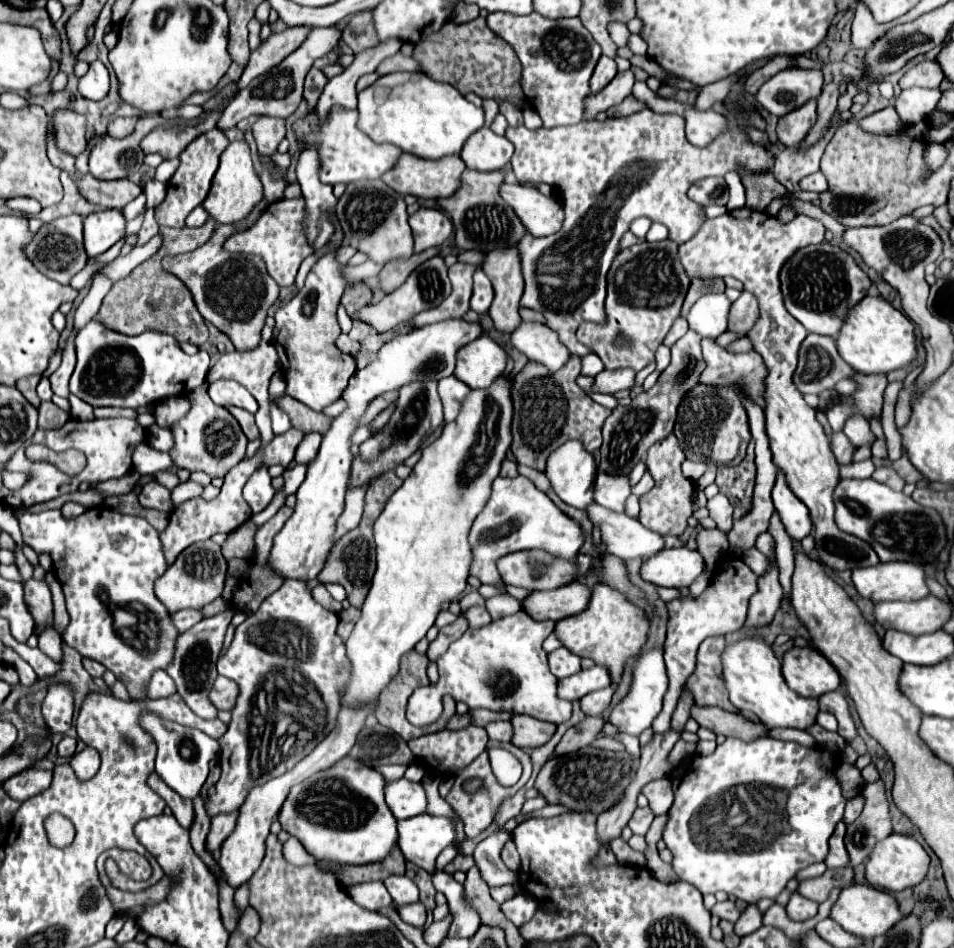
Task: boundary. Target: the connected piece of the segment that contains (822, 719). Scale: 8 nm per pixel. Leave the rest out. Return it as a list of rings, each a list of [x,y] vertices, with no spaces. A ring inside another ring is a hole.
[[[820,712],[818,718],[816,718],[816,722],[818,722],[824,730],[836,732],[836,728],[838,728],[838,722],[836,722],[836,718],[834,718],[830,712]]]

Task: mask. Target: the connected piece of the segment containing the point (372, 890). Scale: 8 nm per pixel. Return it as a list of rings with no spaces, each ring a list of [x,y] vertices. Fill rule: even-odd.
[[[364,882],[364,884],[354,884],[348,888],[348,896],[360,904],[362,908],[370,912],[378,912],[384,906],[392,904],[392,898],[382,882]]]

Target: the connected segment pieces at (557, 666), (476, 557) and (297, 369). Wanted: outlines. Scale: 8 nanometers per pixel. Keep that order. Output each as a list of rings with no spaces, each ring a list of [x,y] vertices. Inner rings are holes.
[[[558,648],[554,652],[548,654],[550,660],[550,670],[552,674],[556,674],[556,678],[566,678],[572,676],[576,672],[580,672],[580,658],[576,654],[572,654],[568,648]]]
[[[516,476],[494,480],[492,496],[484,506],[484,510],[474,520],[468,540],[472,548],[470,576],[476,576],[482,584],[506,590],[496,570],[498,558],[528,548],[542,548],[546,552],[552,552],[554,556],[576,558],[580,546],[584,544],[584,532],[572,518],[560,512],[556,504],[544,492],[540,492],[528,478]]]
[[[336,252],[326,254],[324,258],[320,258],[318,264],[310,270],[310,274],[306,278],[306,286],[296,294],[296,298],[286,302],[276,312],[276,316],[274,316],[276,324],[272,328],[272,340],[270,340],[274,344],[278,356],[280,356],[280,366],[282,366],[282,372],[286,376],[286,384],[288,384],[286,394],[296,398],[296,400],[300,400],[302,404],[306,404],[308,408],[312,408],[316,412],[320,412],[324,406],[328,406],[334,400],[338,400],[342,396],[344,388],[348,386],[348,380],[356,372],[356,362],[350,356],[342,354],[338,350],[338,346],[336,346],[336,338],[340,336],[340,326],[338,326],[338,320],[336,320],[336,310],[338,310],[338,300],[344,294],[346,282],[348,280],[364,280],[364,278],[374,280],[380,274],[380,270],[382,270],[382,266],[372,262],[372,260],[368,260],[366,264],[362,264],[358,268],[342,266],[342,264],[336,262],[334,256],[336,256]]]

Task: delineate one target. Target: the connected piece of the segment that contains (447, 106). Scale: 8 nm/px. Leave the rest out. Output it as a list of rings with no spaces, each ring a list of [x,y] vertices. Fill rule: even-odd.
[[[392,72],[378,78],[372,86],[358,94],[358,128],[376,142],[390,142],[420,158],[438,160],[442,156],[458,154],[472,132],[484,126],[484,110],[468,102],[454,86],[436,82],[422,72]]]

